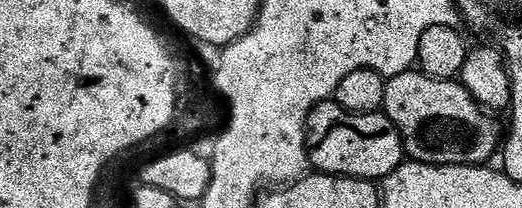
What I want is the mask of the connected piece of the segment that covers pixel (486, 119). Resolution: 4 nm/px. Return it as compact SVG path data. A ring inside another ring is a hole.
M421 70L391 76L386 82L382 107L384 115L397 126L402 135L405 155L421 164L482 166L490 162L494 151L496 156L504 140L503 129L501 132L494 121L497 119L487 109L479 106L457 79L433 80Z

